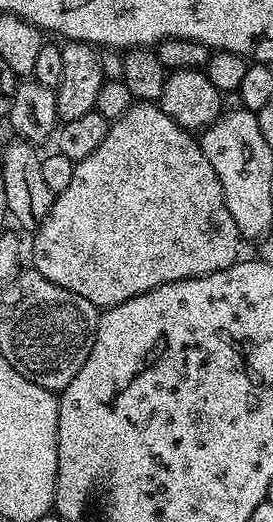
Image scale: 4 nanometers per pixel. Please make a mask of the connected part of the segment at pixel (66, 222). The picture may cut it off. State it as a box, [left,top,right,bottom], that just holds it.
[28,101,240,308]

